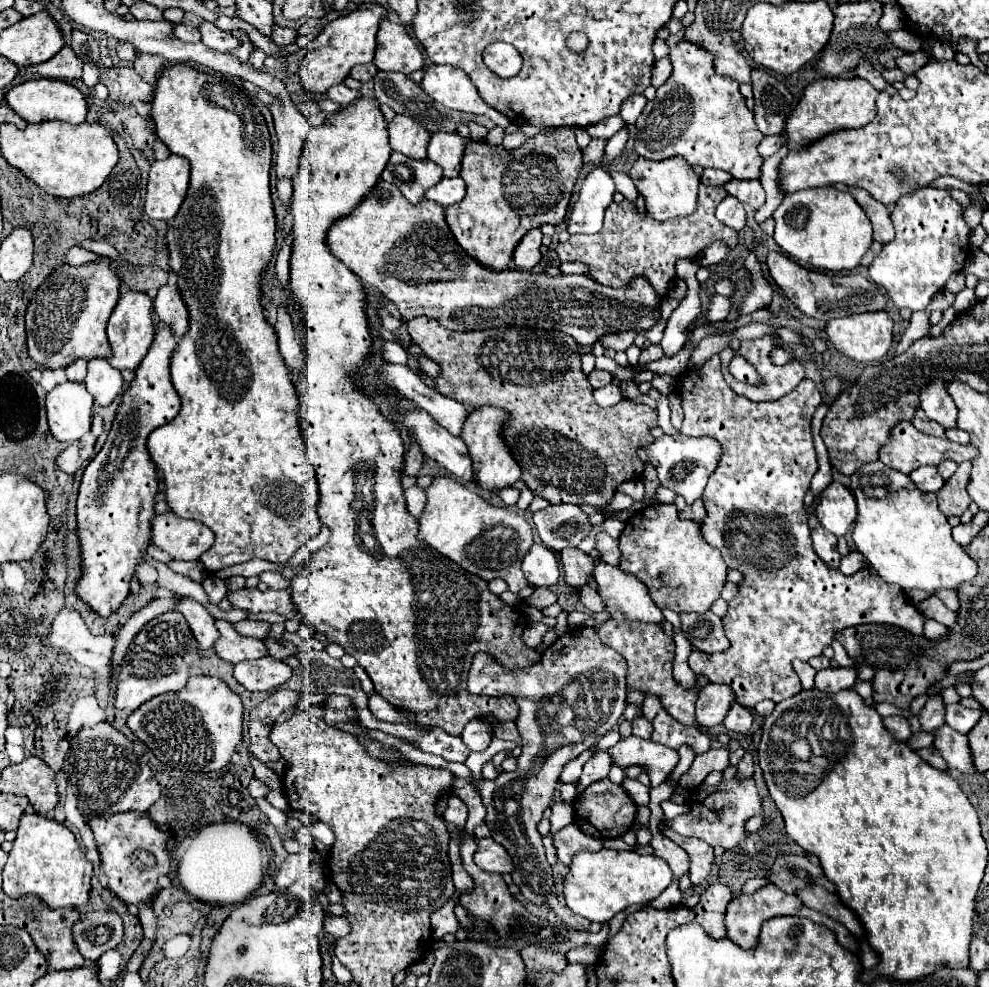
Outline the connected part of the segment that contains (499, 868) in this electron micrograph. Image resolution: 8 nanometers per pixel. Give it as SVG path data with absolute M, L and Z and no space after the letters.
M479 838L477 842L477 852L475 852L475 864L487 872L497 872L497 874L505 874L505 872L513 872L513 862L511 856L505 852L503 846L499 846L495 840L487 838Z

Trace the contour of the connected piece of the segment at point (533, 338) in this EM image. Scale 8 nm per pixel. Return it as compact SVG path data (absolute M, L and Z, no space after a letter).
M413 318L411 320L411 338L415 342L419 342L419 346L423 348L423 352L435 360L439 366L441 366L441 376L437 378L437 384L439 384L439 392L443 396L449 396L453 400L459 400L459 402L467 402L475 408L483 406L483 404L491 404L491 406L501 406L505 408L509 414L511 414L511 422L505 424L505 442L509 444L515 460L519 462L521 470L523 470L523 482L527 484L527 488L539 496L539 498L545 498L549 500L551 504L591 504L595 508L603 508L615 494L617 486L621 482L627 482L627 480L639 480L641 474L643 474L643 462L639 460L637 456L637 448L641 446L647 446L653 442L653 436L649 434L649 430L653 426L657 426L657 412L651 410L649 406L645 404L637 404L633 400L627 400L623 398L619 404L615 404L611 410L605 410L601 406L597 406L595 398L593 398L593 386L589 384L589 378L587 374L583 372L581 368L581 354L579 354L579 344L567 336L567 338L557 338L553 330L533 330L533 328L517 328L517 326L505 326L505 328L493 328L493 330L479 330L479 332L451 332L439 324L435 324L435 320L429 320L429 318Z

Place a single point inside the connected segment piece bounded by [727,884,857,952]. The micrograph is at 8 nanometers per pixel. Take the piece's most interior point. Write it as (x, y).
(745, 914)

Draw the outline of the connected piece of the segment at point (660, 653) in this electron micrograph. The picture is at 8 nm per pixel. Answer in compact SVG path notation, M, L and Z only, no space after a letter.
M607 620L599 626L597 636L609 644L611 648L615 648L629 666L627 672L627 682L629 686L641 690L641 692L651 692L655 696L661 698L663 708L667 712L671 712L671 716L685 724L685 726L699 726L695 720L695 700L699 698L699 690L707 686L707 678L705 676L697 676L697 686L693 688L683 688L675 678L673 678L673 652L675 652L675 642L671 640L671 636L667 636L663 632L661 626L657 624L639 624L639 620Z

